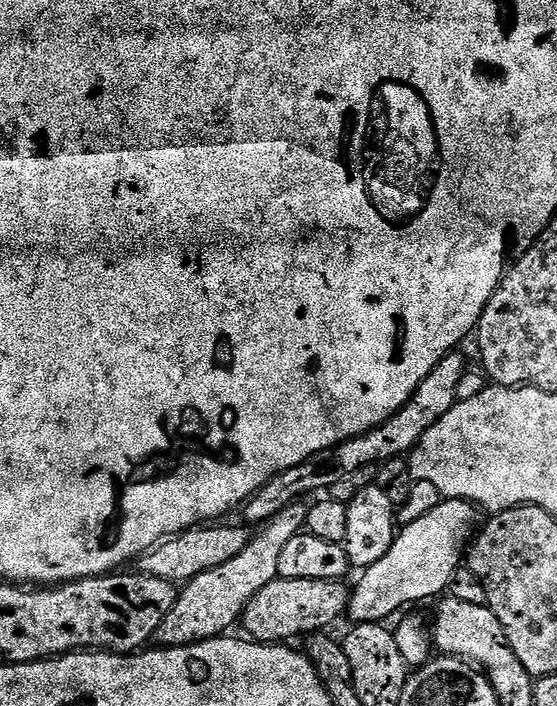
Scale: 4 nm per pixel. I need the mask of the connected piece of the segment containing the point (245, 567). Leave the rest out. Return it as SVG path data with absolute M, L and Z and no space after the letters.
M304 502L286 506L286 510L267 521L253 535L242 554L230 558L230 562L225 562L223 566L214 566L214 570L206 570L206 574L198 574L187 581L179 589L174 610L162 618L154 637L155 643L165 648L177 648L231 633L232 627L241 623L250 598L254 598L262 586L270 586L270 582L278 579L278 557L282 554L282 546L286 546L290 538L300 535L308 522L308 510L309 505Z

